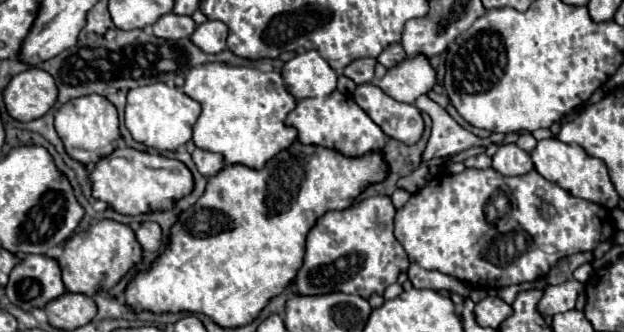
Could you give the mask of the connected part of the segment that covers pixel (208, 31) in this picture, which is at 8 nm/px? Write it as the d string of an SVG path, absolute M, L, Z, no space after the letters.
M207 20L205 24L197 26L197 30L191 34L191 40L205 52L217 54L227 48L227 36L229 28L225 22L219 20Z

